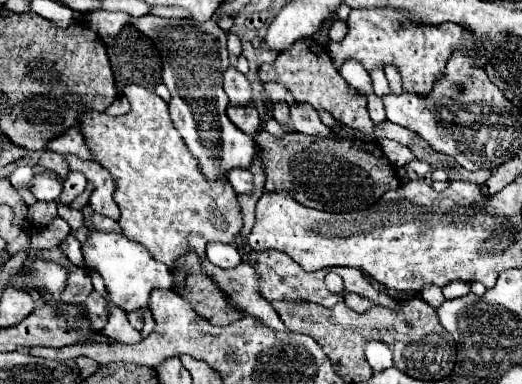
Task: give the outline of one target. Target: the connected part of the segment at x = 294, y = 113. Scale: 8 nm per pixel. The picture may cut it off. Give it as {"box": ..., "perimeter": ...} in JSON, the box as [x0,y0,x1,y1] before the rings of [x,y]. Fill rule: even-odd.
{"box":[289,102,329,138],"perimeter":[[[295,102],[289,108],[289,132],[305,132],[305,134],[321,136],[321,138],[329,136],[329,130],[319,120],[317,110],[313,110],[311,106],[305,106],[301,102]]]}

